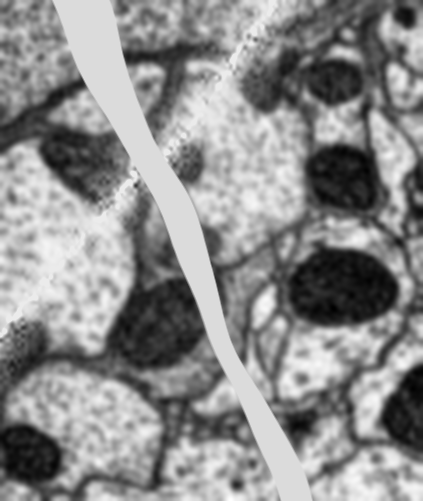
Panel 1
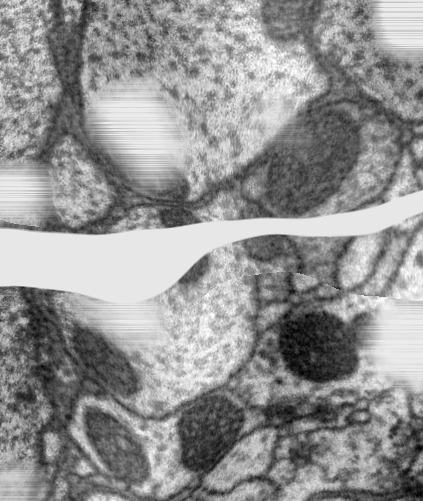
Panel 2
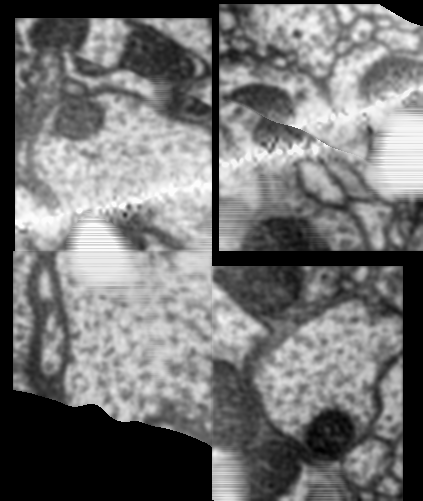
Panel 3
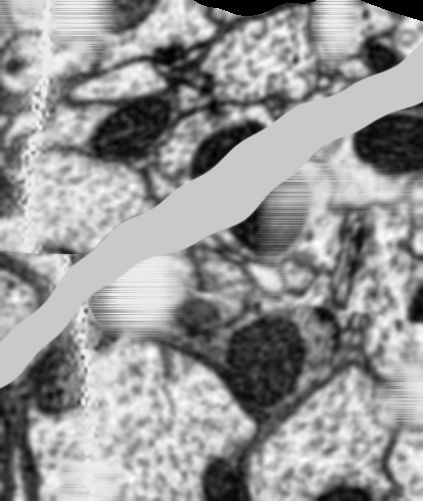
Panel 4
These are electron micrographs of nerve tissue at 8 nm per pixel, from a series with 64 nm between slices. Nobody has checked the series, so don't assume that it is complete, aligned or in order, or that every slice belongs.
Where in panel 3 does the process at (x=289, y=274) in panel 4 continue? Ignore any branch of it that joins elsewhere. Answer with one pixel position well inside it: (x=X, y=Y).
(x=353, y=186)

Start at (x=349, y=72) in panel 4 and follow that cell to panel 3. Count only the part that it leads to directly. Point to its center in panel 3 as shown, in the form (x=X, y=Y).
(x=397, y=40)

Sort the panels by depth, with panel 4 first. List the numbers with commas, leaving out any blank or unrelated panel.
4, 1, 3, 2

